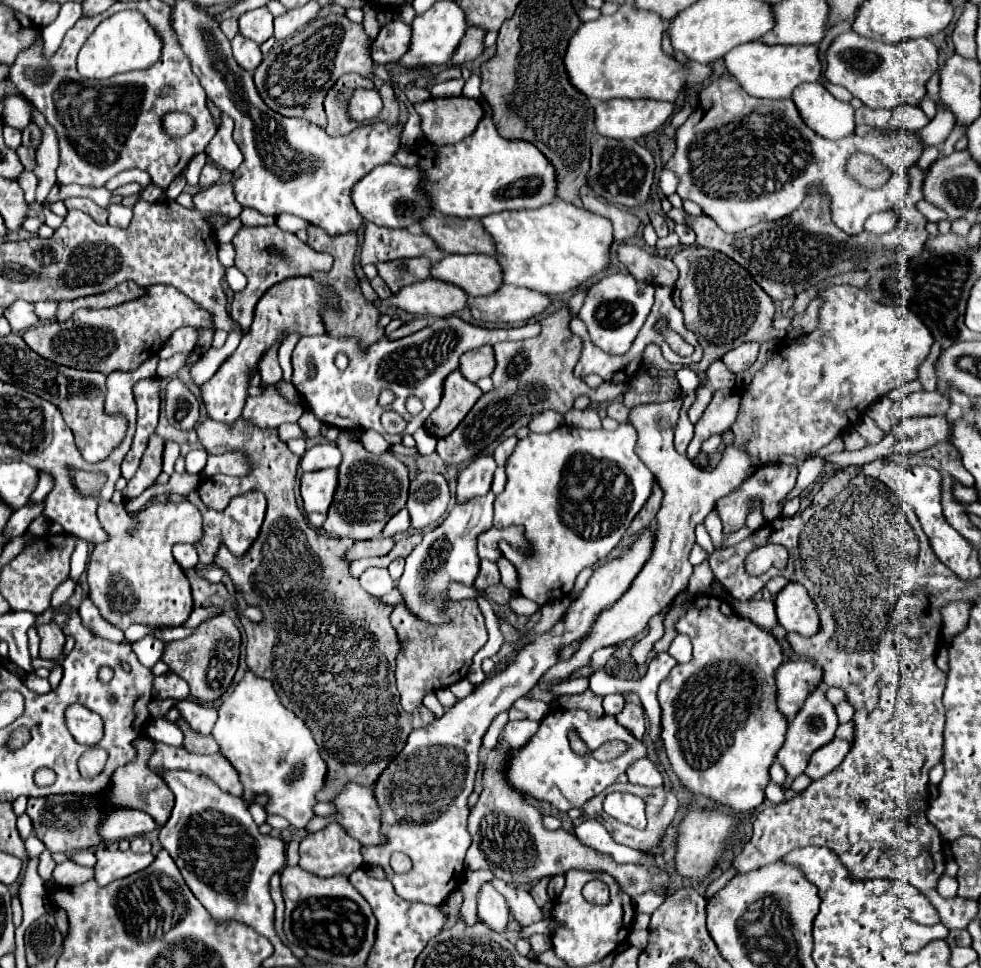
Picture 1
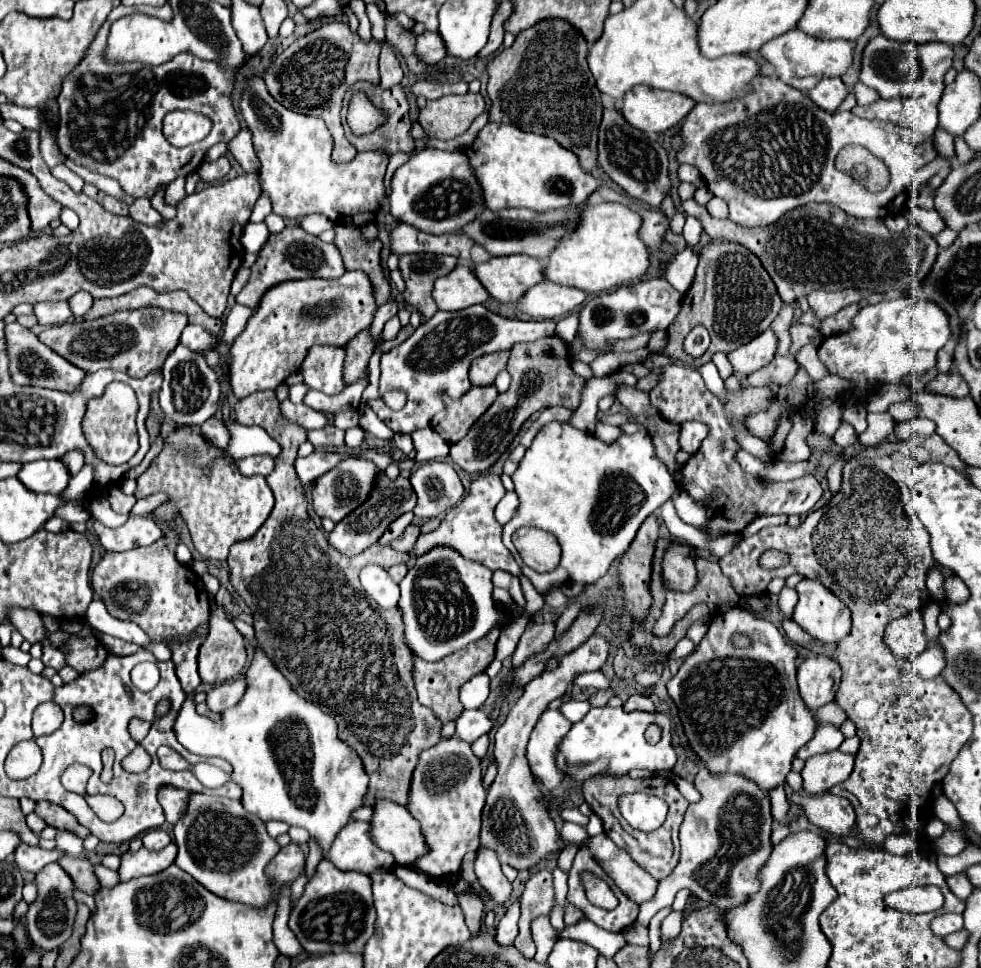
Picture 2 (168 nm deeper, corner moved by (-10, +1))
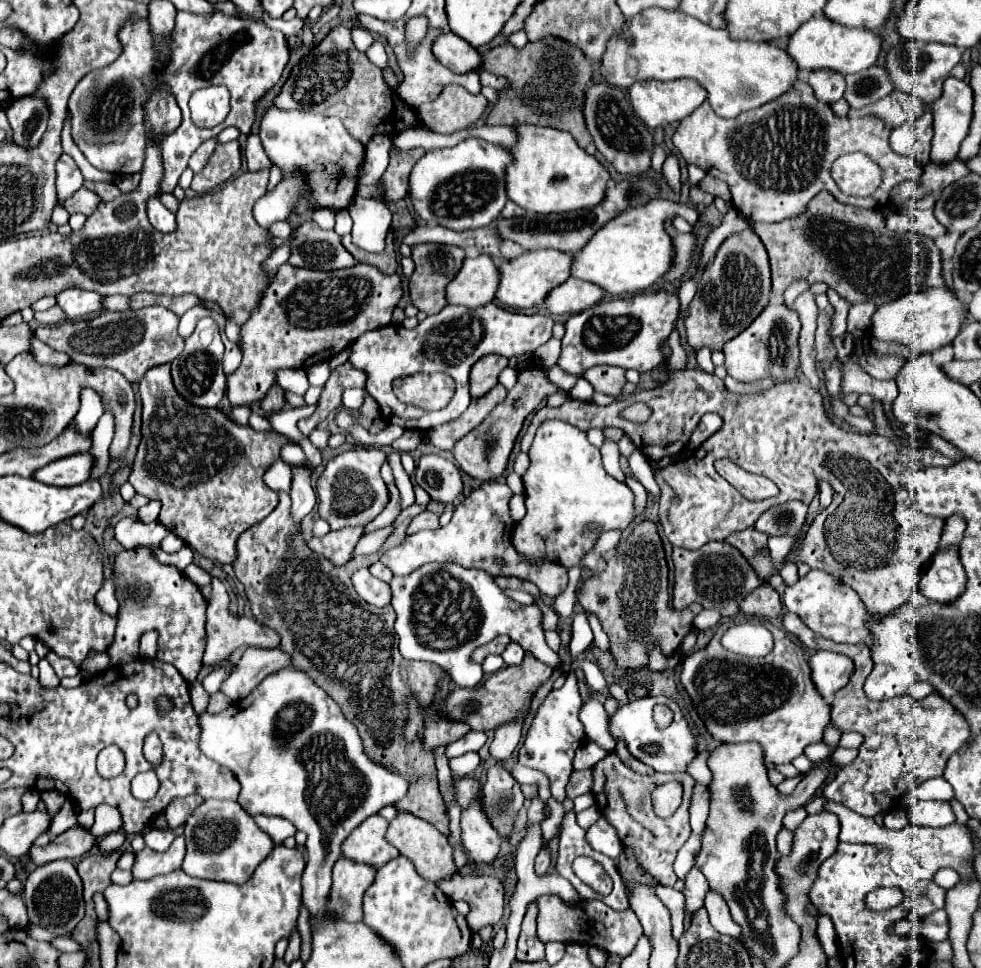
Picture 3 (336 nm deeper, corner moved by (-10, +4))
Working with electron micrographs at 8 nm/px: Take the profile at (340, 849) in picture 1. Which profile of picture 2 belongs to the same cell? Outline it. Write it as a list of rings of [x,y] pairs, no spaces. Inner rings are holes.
[[[350,821],[340,829],[334,843],[330,845],[326,859],[334,863],[340,871],[390,871],[396,865],[394,857],[382,849],[378,849],[368,837],[366,821]]]

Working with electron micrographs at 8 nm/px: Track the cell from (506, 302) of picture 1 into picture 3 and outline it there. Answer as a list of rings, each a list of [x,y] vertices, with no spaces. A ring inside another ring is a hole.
[[[568,278],[564,284],[560,284],[556,290],[548,294],[546,308],[550,314],[562,316],[562,314],[578,314],[594,304],[598,304],[606,292],[592,284],[578,278]]]

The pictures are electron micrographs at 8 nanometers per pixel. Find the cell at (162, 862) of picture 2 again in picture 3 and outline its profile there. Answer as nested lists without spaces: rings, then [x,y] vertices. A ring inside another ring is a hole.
[[[178,836],[172,842],[172,846],[162,854],[150,848],[144,848],[142,852],[138,852],[132,874],[136,880],[150,880],[154,876],[170,874],[182,866],[184,856],[186,856],[186,840],[184,836]]]

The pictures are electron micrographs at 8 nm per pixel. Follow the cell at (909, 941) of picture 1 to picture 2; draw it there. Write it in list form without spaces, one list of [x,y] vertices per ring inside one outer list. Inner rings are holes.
[[[942,915],[932,921],[932,931],[940,937],[946,937],[952,931],[958,931],[962,925],[962,915]]]

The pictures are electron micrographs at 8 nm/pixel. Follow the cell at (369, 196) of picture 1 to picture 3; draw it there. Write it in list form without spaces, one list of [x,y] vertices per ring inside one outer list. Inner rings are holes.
[[[466,138],[452,148],[426,152],[410,176],[410,194],[414,208],[426,222],[436,222],[450,230],[482,228],[496,220],[508,202],[506,168],[512,164],[512,154],[482,138]]]

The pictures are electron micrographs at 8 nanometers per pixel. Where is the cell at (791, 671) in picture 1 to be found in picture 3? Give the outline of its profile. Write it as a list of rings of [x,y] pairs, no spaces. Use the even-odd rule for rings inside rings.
[[[818,650],[808,662],[812,668],[812,680],[818,688],[818,692],[828,702],[832,702],[834,694],[850,682],[850,676],[854,672],[852,660],[838,652]]]

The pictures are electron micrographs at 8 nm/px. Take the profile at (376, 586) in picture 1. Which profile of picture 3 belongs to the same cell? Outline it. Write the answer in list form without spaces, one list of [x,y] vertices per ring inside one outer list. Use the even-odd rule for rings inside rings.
[[[368,568],[358,570],[358,572],[352,576],[352,584],[354,584],[356,594],[358,594],[364,602],[368,602],[368,604],[372,604],[372,606],[376,606],[376,608],[384,608],[384,606],[390,604],[392,594],[388,592],[388,584],[382,582],[382,580],[378,580],[378,578],[374,578],[374,576],[368,572]]]

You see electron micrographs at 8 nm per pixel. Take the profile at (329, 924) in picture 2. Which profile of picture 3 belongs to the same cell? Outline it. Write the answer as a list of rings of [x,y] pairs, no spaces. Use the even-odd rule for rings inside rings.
[[[340,858],[334,864],[332,882],[332,908],[340,912],[346,920],[362,920],[362,894],[372,884],[376,868],[370,864],[360,864],[350,858]]]

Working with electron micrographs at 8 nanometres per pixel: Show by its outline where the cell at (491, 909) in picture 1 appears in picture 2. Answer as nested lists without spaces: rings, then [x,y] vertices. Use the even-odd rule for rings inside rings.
[[[480,849],[476,853],[476,861],[474,861],[474,871],[478,877],[478,883],[482,887],[482,891],[486,893],[486,897],[504,907],[510,901],[510,893],[512,893],[512,885],[510,881],[504,877],[502,869],[500,869],[500,861],[496,859],[496,853],[488,851],[488,849]]]

